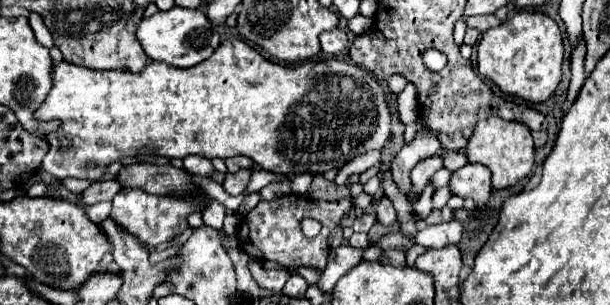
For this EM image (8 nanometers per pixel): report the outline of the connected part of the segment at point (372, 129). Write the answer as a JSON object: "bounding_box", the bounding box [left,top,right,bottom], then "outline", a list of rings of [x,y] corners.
{"bounding_box":[35,39,391,181],"outline":[[[243,39],[223,41],[219,49],[203,61],[203,65],[195,65],[195,69],[179,69],[151,61],[141,73],[93,71],[61,61],[53,65],[53,89],[35,117],[43,121],[63,121],[59,131],[47,137],[51,147],[41,169],[57,179],[77,177],[89,181],[101,179],[105,175],[103,167],[119,161],[119,157],[129,157],[143,149],[169,159],[183,159],[187,155],[203,155],[207,159],[247,155],[271,173],[299,175],[309,171],[317,175],[341,169],[361,153],[381,151],[389,139],[391,125],[383,85],[367,69],[337,59],[279,65],[265,59]]]}

